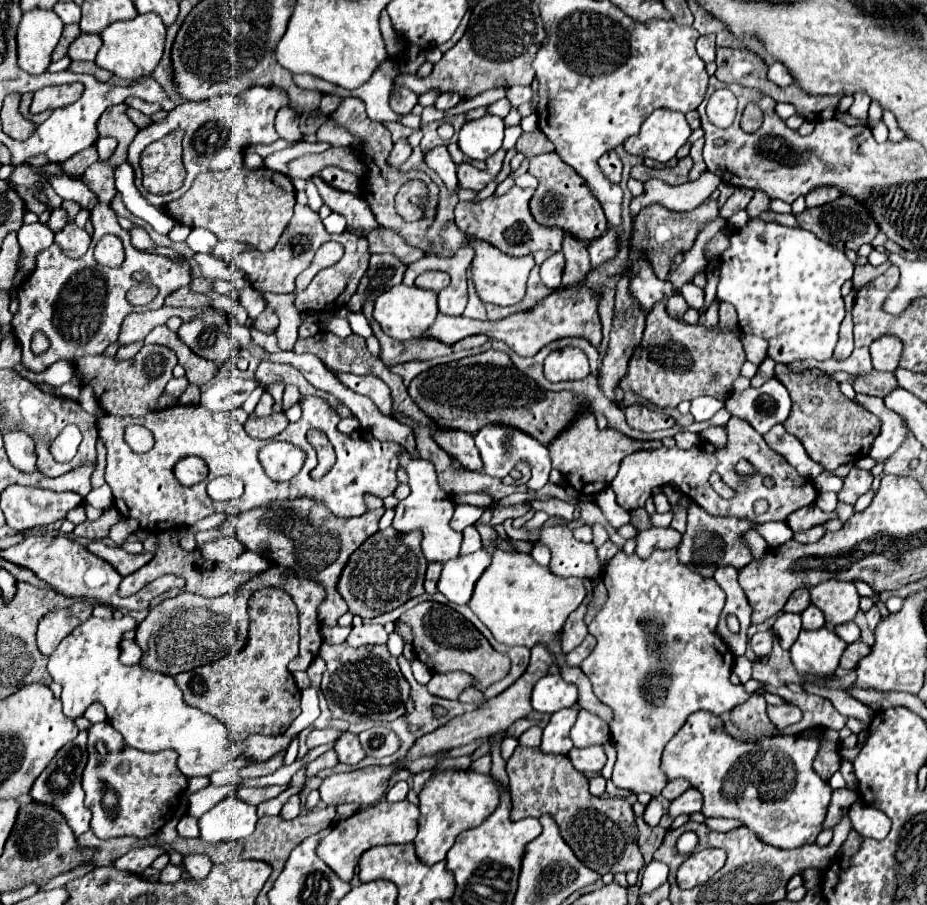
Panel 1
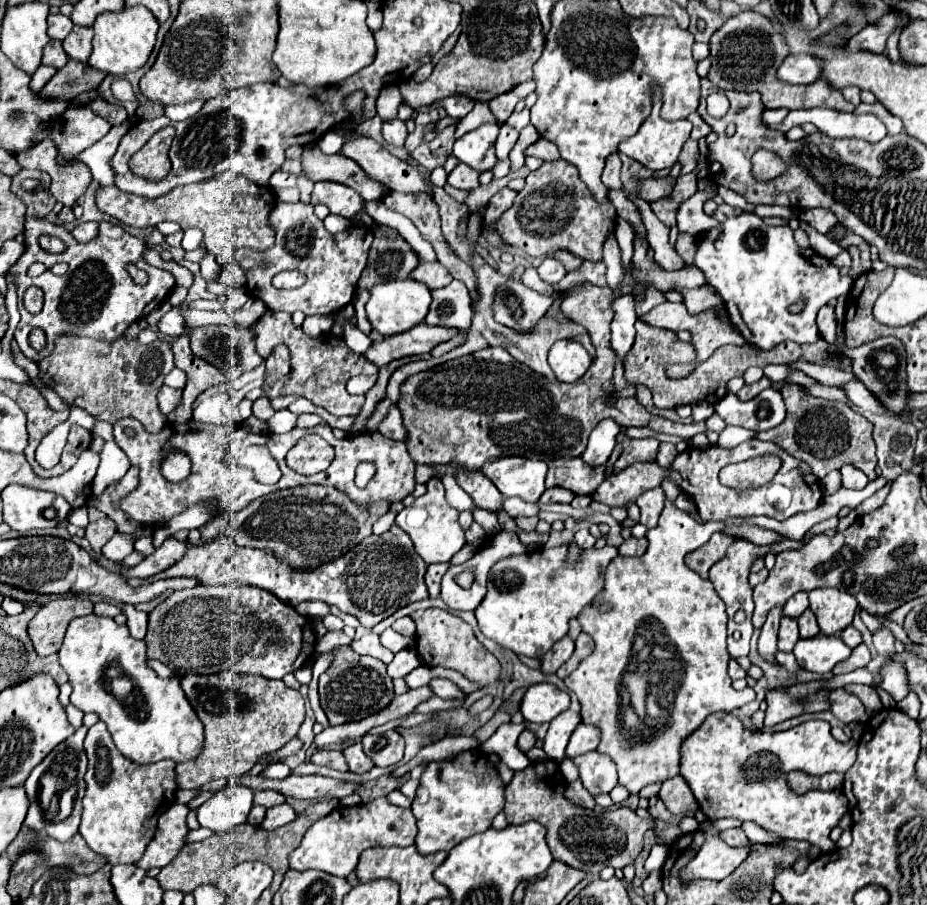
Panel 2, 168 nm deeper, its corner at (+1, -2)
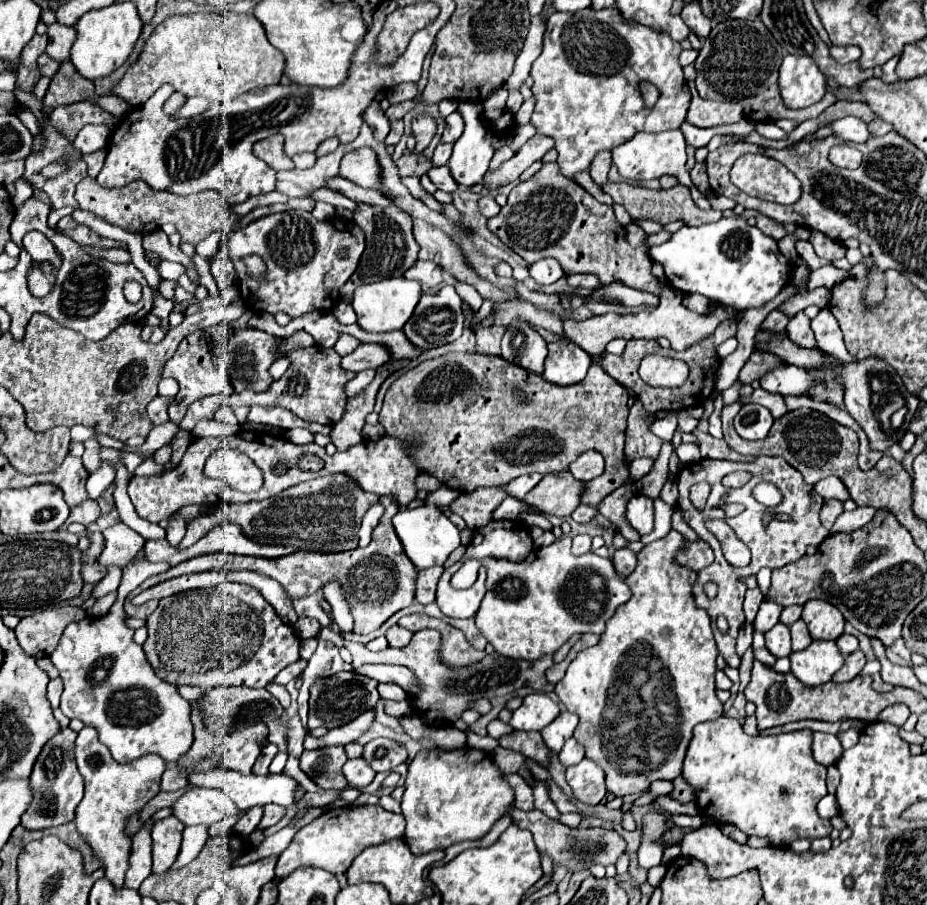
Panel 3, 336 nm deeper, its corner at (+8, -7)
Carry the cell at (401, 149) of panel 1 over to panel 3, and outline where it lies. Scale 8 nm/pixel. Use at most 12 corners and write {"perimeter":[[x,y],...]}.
{"perimeter":[[378,101],[362,113],[364,123],[370,125],[374,137],[384,141],[390,123]]}

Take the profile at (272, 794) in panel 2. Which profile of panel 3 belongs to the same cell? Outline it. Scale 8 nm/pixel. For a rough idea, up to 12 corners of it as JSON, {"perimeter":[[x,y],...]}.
{"perimeter":[[266,805],[264,817],[256,829],[276,825],[284,815],[284,807]]}

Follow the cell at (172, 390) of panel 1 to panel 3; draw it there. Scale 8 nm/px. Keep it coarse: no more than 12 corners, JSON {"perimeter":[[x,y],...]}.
{"perimeter":[[156,397],[148,405],[154,425],[168,421],[166,407],[170,397]]}

